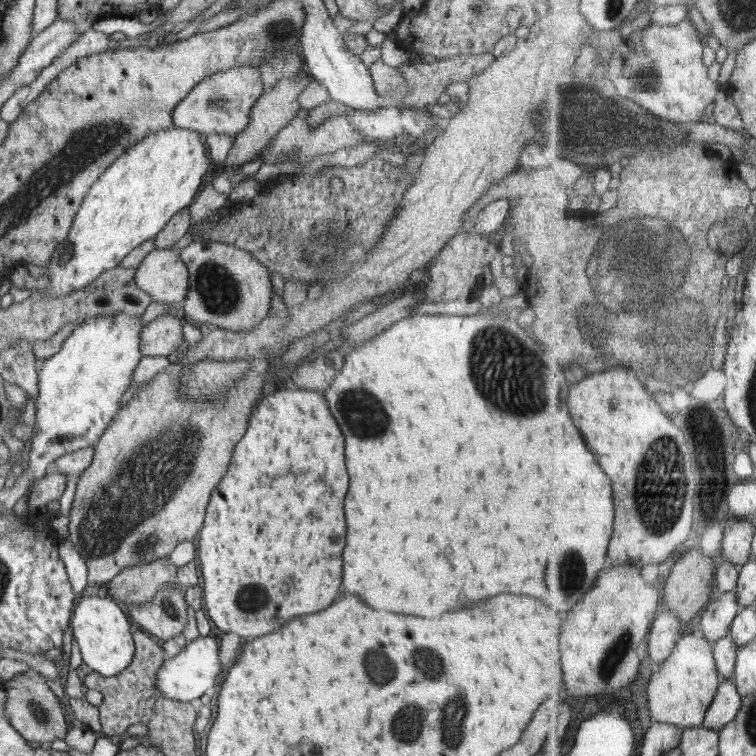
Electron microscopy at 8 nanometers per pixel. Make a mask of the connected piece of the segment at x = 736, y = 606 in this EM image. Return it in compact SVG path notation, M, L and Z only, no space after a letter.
M737 591L722 592L718 599L707 606L703 615L701 624L704 636L714 642L731 636L734 622L744 609L746 606L740 602Z

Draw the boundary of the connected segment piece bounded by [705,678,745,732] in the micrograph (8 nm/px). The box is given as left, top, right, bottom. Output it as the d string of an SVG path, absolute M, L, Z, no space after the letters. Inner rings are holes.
M725 678L721 692L709 710L705 726L722 732L726 725L737 720L744 705L745 698L736 680Z

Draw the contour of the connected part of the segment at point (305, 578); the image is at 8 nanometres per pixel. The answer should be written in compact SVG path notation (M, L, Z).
M294 387L263 395L254 406L246 434L234 448L226 476L220 480L218 488L214 490L214 494L210 498L204 528L200 530L200 540L198 540L198 560L200 560L202 582L204 582L204 606L208 610L210 620L225 633L236 632L238 636L247 640L260 637L266 632L278 630L278 626L284 626L286 622L290 622L292 616L324 610L326 606L330 606L334 602L334 598L338 594L338 588L342 582L342 548L346 542L346 524L344 524L342 504L344 504L344 496L348 490L348 472L344 466L344 436L342 436L334 416L330 414L324 398L326 396L320 391Z

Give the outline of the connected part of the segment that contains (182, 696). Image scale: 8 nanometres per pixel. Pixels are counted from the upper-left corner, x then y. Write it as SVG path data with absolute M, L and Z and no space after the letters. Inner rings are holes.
M199 636L189 641L176 656L166 657L154 679L154 686L160 694L160 698L191 702L204 695L208 688L214 686L216 677L222 671L219 653L220 645L214 636Z

